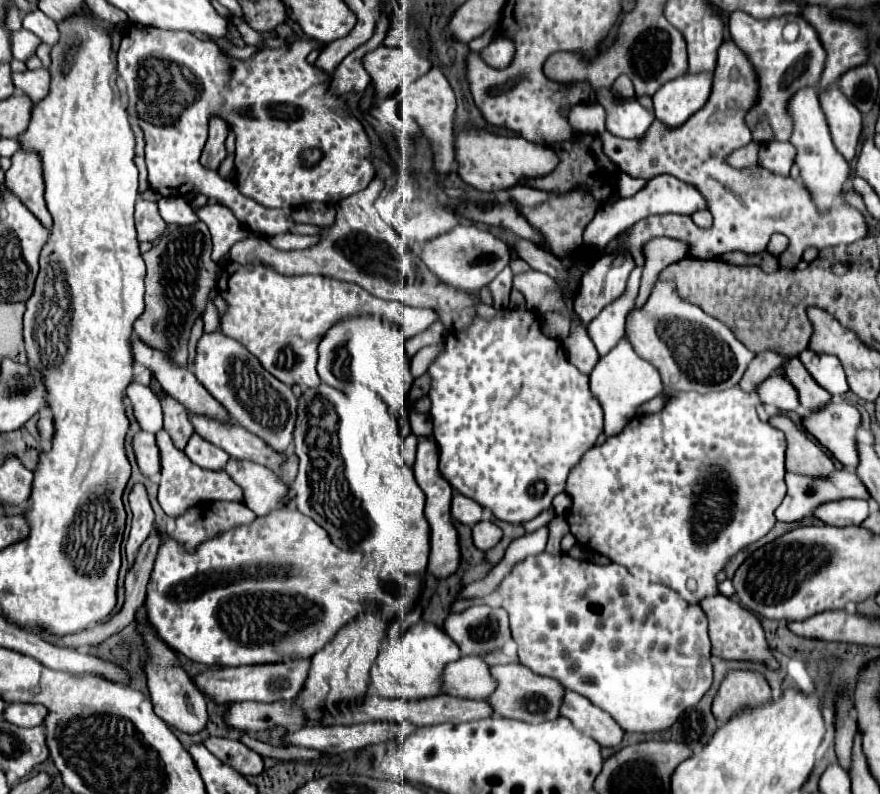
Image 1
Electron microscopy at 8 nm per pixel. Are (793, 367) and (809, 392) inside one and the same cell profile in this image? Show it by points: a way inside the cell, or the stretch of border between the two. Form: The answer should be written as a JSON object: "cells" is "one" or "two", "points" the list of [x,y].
{"cells":"one","points":[[804,387]]}

